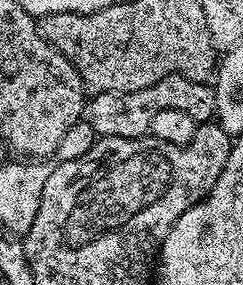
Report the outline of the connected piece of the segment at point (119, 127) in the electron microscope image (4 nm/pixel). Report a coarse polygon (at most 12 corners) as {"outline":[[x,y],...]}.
{"outline":[[177,73],[142,91],[96,95],[86,122],[101,137],[143,138],[158,111],[216,115],[211,84]]}

